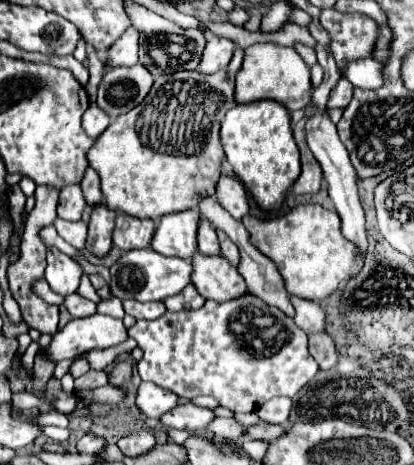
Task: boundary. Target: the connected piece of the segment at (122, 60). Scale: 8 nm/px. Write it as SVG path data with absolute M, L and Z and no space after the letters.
M129 28L115 44L113 48L107 52L109 60L113 66L119 66L119 64L135 64L139 58L137 58L137 50L139 50L139 32L137 28Z

